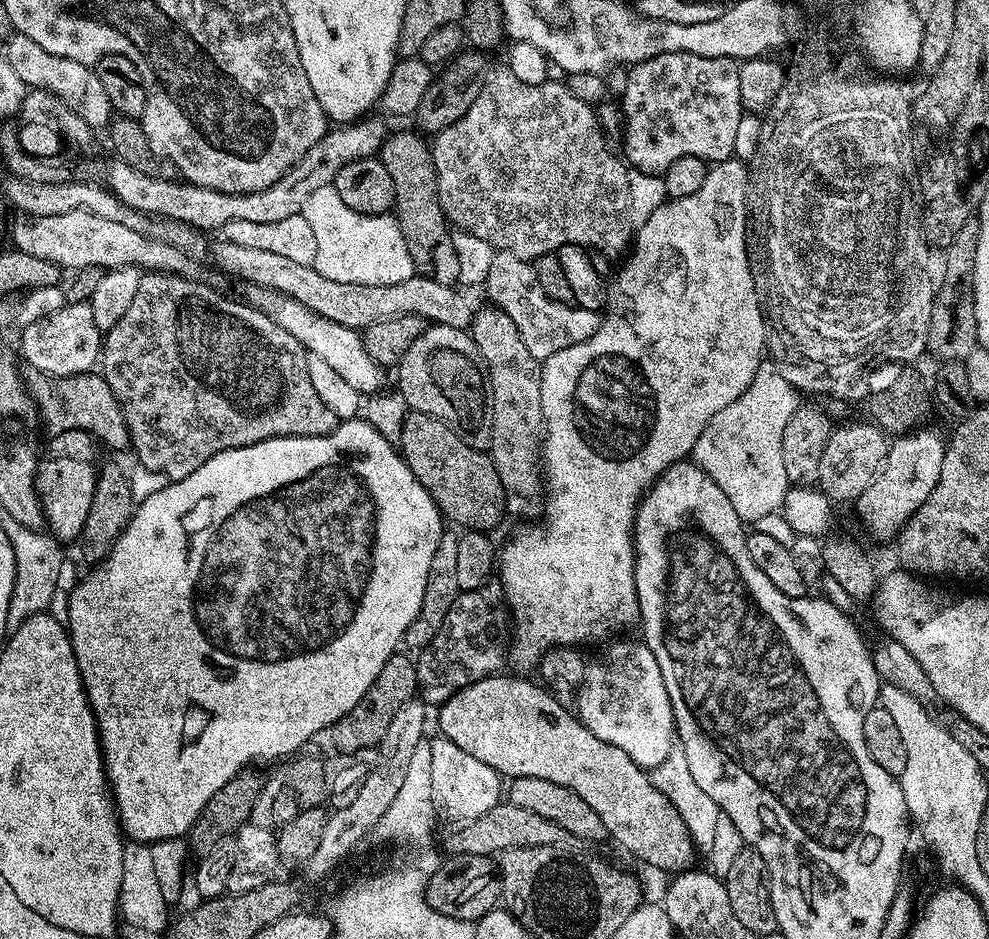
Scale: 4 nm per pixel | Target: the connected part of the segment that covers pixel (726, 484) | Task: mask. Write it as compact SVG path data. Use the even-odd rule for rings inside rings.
M775 359L761 360L754 382L730 406L722 406L702 430L691 459L726 494L734 514L745 522L755 522L766 514L780 512L789 490L786 466L782 463L782 430L790 414L802 400L798 390L784 377Z

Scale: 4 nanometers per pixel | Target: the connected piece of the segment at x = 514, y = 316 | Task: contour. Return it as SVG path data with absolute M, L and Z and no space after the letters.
M497 251L493 255L490 272L486 274L482 288L488 291L492 299L489 301L503 310L514 326L518 326L518 334L522 334L526 350L530 350L530 354L534 354L534 358L541 362L558 354L558 350L566 350L566 346L578 346L578 342L586 342L586 338L598 330L602 319L600 312L549 298L546 290L538 286L538 278L534 278L531 263L509 252Z

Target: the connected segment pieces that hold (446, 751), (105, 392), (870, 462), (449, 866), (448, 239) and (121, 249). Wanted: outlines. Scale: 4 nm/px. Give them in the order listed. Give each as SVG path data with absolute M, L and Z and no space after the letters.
M436 734L427 741L430 746L430 798L437 817L442 821L463 822L482 818L494 805L502 800L502 777L486 762L466 754L466 750L454 746L450 738Z
M32 370L27 373L26 387L32 396L35 411L38 414L40 411L48 433L52 436L77 428L92 433L103 447L104 444L108 448L129 447L126 418L103 375L91 371L77 376L53 378L45 372Z
M844 424L833 427L830 440L822 452L822 463L816 484L832 502L848 500L854 502L879 476L888 456L889 437L877 424Z
M452 854L444 859L432 869L428 883L424 885L424 896L431 908L450 918L475 922L481 920L489 910L497 907L501 899L500 882L494 871L492 856Z
M419 131L385 135L378 158L394 182L394 215L400 224L406 250L417 273L434 282L455 285L460 279L460 263L454 250L450 226L440 205L434 158L429 141Z
M71 212L70 214L50 214L49 216L15 217L12 224L14 248L26 254L54 263L62 270L79 270L86 267L100 267L103 270L121 268L131 264L149 272L191 273L192 264L183 256L179 247L142 232L129 230L118 222L107 218L98 218L98 214L89 212Z

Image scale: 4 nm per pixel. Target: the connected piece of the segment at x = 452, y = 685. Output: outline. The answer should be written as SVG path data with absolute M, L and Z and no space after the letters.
M490 578L482 586L469 592L461 592L454 598L454 606L446 614L438 634L429 642L427 648L419 653L415 661L416 687L419 699L428 706L439 706L449 700L453 694L466 686L478 682L484 676L501 671L506 660L506 649L510 644L510 613L504 599L504 585L499 579Z

